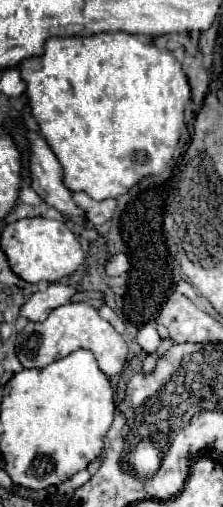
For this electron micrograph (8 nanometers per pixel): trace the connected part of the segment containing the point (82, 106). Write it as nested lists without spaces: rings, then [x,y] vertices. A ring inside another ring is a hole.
[[[108,31],[84,37],[50,37],[40,57],[22,61],[26,97],[40,133],[64,169],[70,191],[84,191],[96,201],[118,199],[136,181],[162,175],[172,161],[184,127],[184,111],[192,101],[192,87],[180,61],[166,49],[140,41],[124,31]]]

